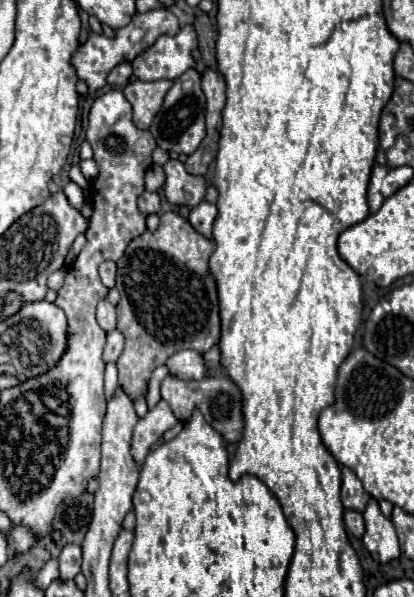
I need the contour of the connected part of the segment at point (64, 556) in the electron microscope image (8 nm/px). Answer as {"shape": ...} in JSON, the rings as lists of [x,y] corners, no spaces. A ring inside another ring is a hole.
{"shape":[[[76,544],[64,546],[60,552],[60,580],[72,580],[80,572],[82,550]]]}

